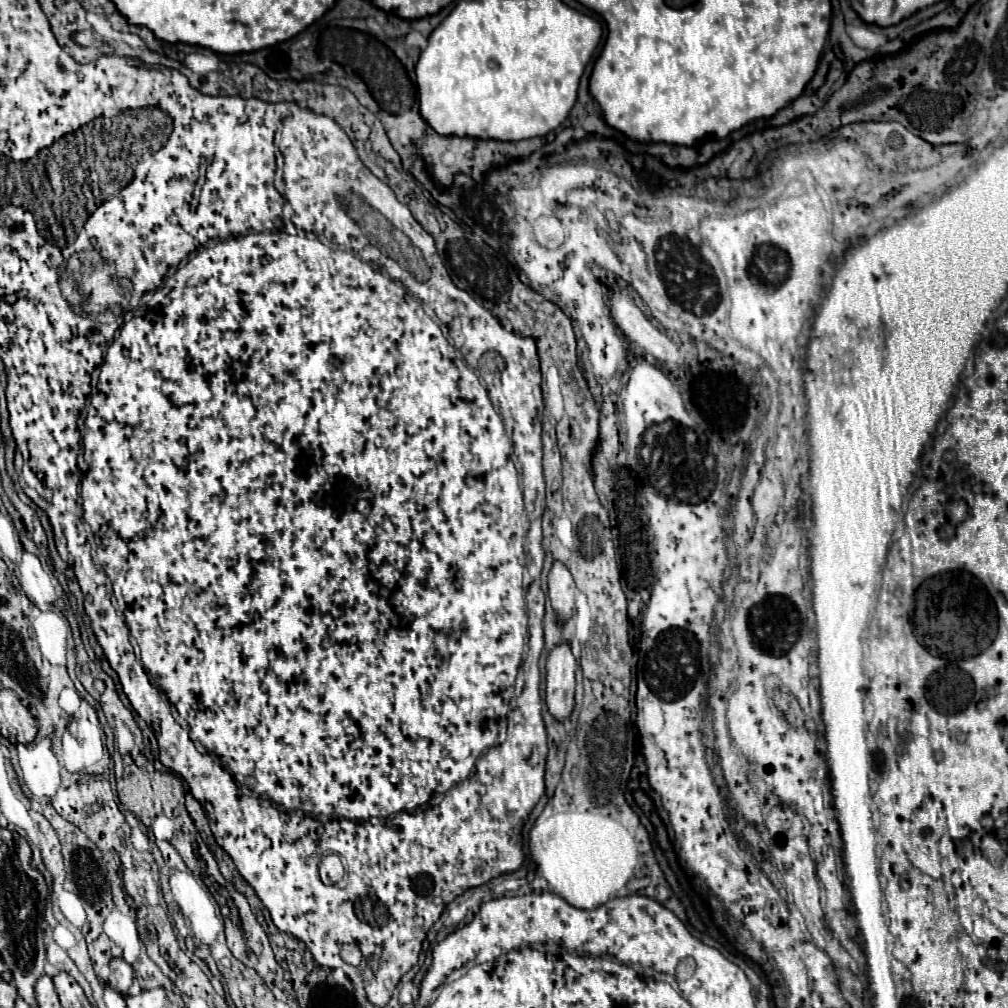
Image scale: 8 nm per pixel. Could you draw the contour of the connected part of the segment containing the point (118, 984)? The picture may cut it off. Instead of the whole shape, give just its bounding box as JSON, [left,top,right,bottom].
[109,958,133,996]

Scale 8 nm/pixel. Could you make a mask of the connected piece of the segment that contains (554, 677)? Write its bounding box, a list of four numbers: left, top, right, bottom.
[545,646,577,722]

